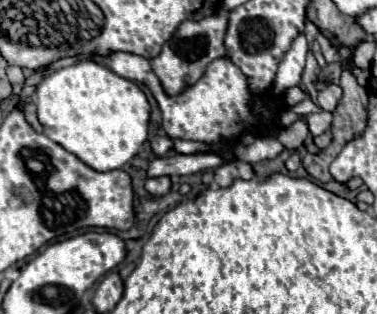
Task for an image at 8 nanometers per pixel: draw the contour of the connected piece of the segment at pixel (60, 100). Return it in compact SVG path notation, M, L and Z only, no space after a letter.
M91 59L78 61L71 67L63 67L61 71L49 75L35 93L35 105L39 123L45 127L45 135L69 153L77 155L85 165L95 171L113 171L123 167L137 155L149 133L151 107L145 93L133 81L115 75L113 71Z

